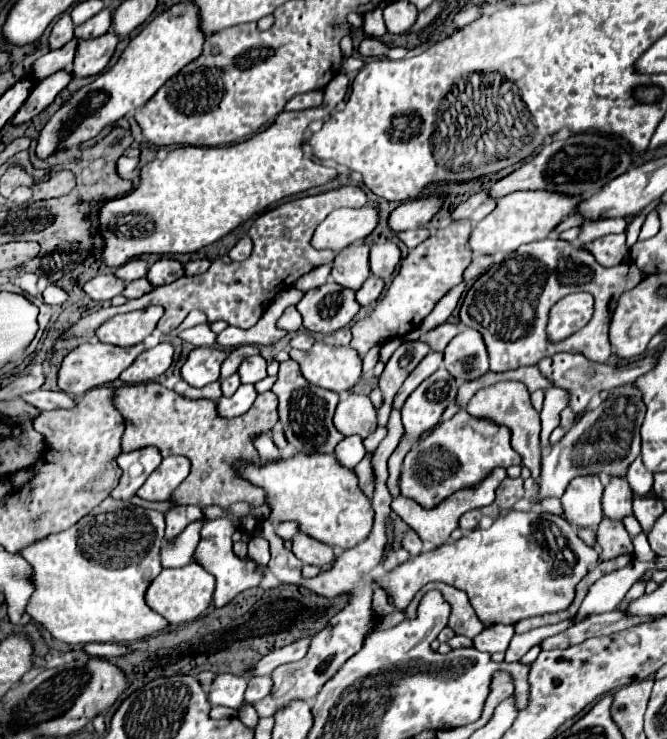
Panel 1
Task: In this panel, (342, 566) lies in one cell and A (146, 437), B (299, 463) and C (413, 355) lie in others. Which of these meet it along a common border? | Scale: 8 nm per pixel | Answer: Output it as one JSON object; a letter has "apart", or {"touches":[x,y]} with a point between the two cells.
{"A":{"touches":[233,503]},"B":{"touches":[371,529]},"C":{"touches":[388,417]}}

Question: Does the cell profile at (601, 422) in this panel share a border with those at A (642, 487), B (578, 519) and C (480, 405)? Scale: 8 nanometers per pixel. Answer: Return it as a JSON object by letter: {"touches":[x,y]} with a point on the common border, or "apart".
{"A":{"touches":[629,466]},"B":{"touches":[574,478]},"C":{"touches":[540,466]}}

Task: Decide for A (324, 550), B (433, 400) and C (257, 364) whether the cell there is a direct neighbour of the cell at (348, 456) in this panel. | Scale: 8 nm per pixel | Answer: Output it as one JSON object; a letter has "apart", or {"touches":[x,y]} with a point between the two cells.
{"A":"apart","B":"apart","C":"apart"}

